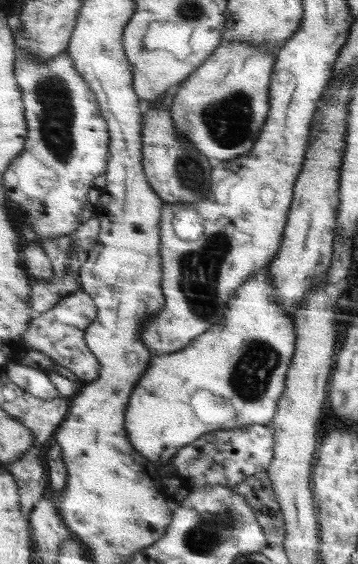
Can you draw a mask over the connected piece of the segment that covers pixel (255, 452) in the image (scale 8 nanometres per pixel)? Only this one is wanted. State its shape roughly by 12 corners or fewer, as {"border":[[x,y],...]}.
{"border":[[275,430],[213,431],[173,459],[194,488],[269,469]]}

